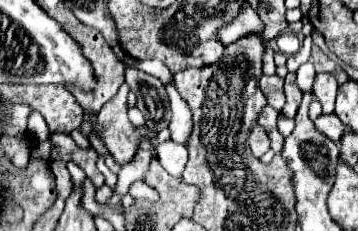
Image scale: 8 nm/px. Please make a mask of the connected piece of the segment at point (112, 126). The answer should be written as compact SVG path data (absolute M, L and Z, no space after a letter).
M124 83L116 97L108 101L98 113L98 131L118 165L126 165L134 159L142 139L156 139L154 129L134 127L126 117L126 97L128 85Z

